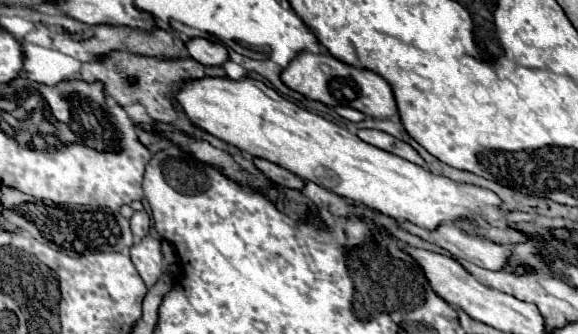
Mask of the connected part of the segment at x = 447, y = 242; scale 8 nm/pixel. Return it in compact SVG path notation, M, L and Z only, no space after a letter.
M399 222L399 224L407 232L417 234L423 240L443 246L455 258L465 258L477 266L483 266L489 270L499 270L507 262L507 250L501 244L487 240L483 236L477 236L477 234L469 234L469 232L461 230L457 224L451 224L451 222L441 224L435 232L419 228L411 222Z

